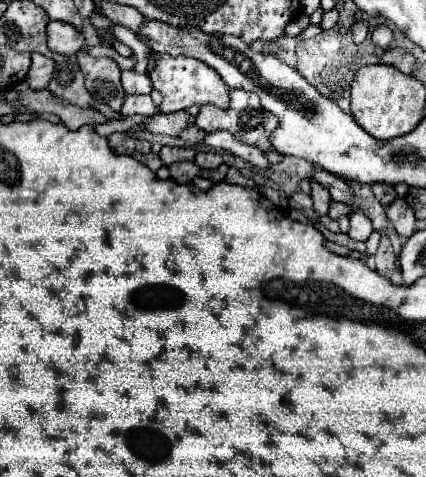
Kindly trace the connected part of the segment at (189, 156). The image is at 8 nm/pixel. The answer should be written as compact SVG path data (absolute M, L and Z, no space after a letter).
M163 146L159 156L161 156L163 164L169 166L169 164L175 164L175 162L193 160L195 158L195 150L193 148L179 148L179 146Z

